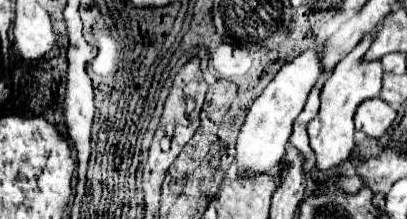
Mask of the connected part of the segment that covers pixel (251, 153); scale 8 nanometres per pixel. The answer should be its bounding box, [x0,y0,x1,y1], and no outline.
[236,49,322,173]

